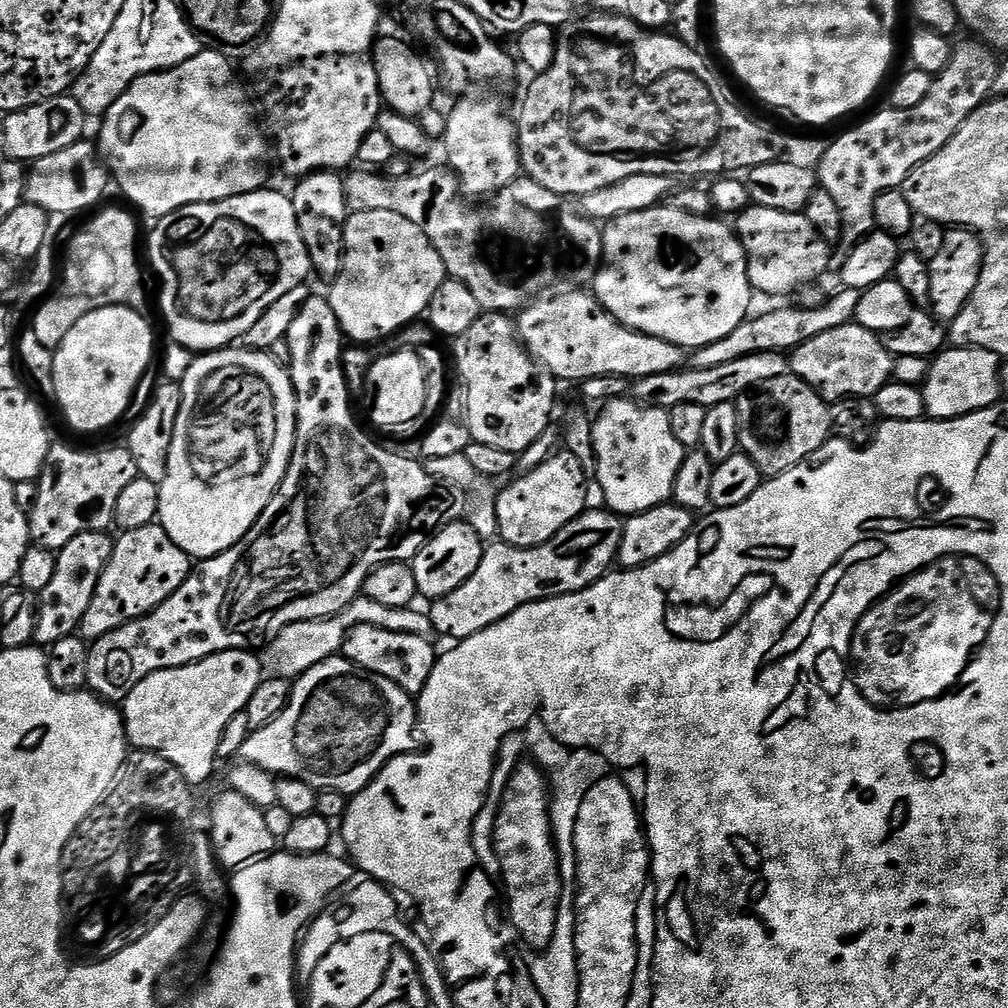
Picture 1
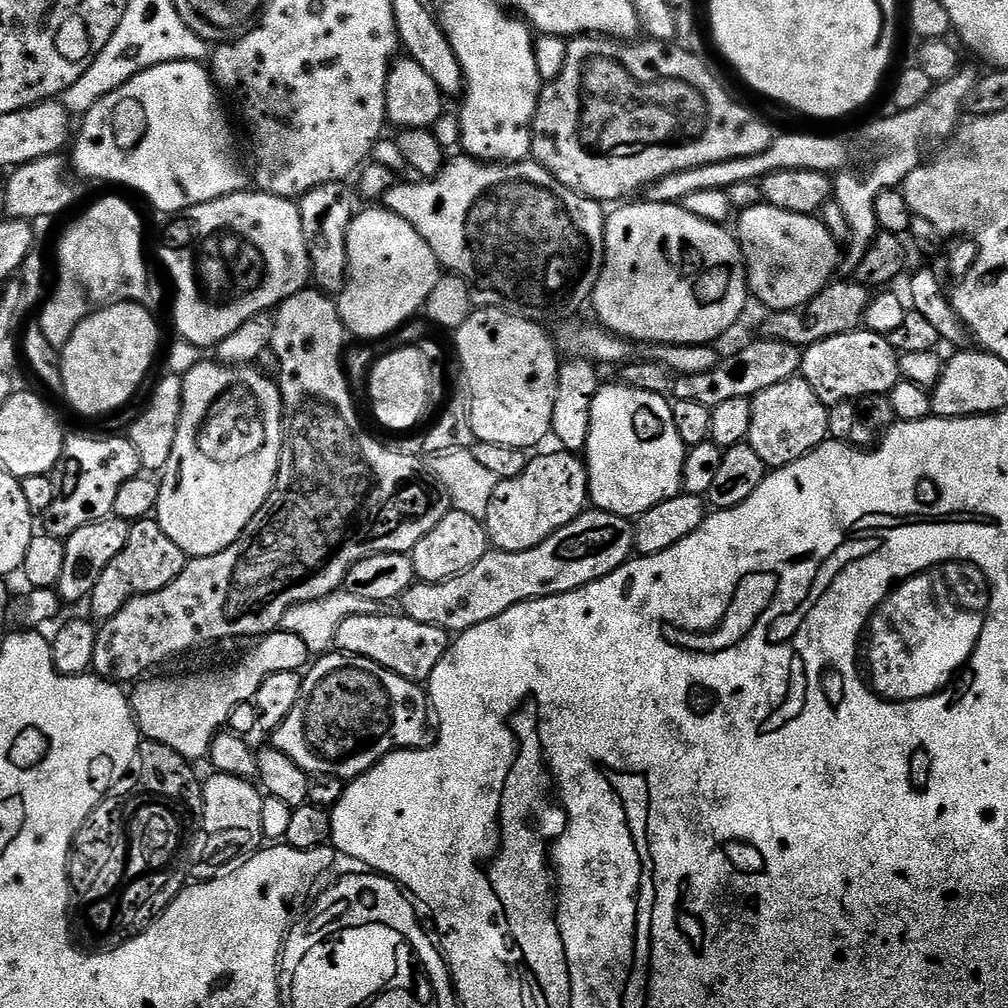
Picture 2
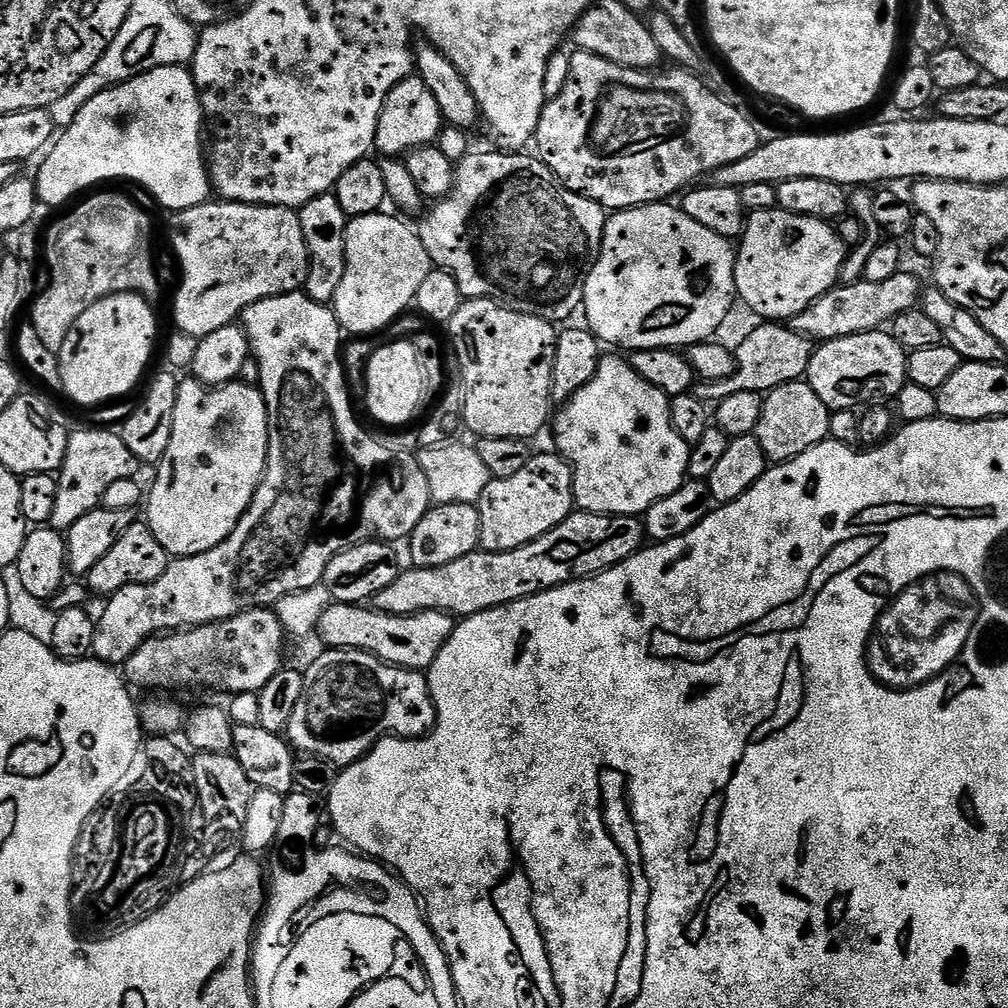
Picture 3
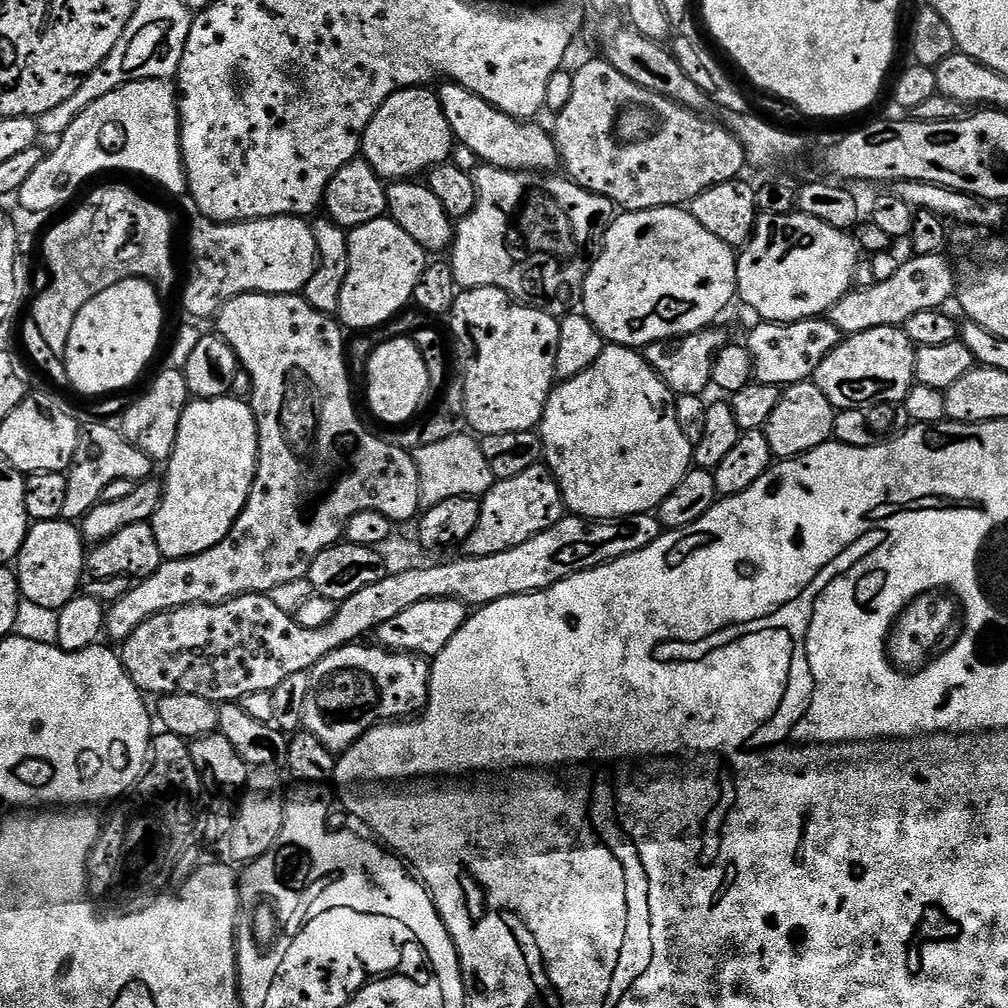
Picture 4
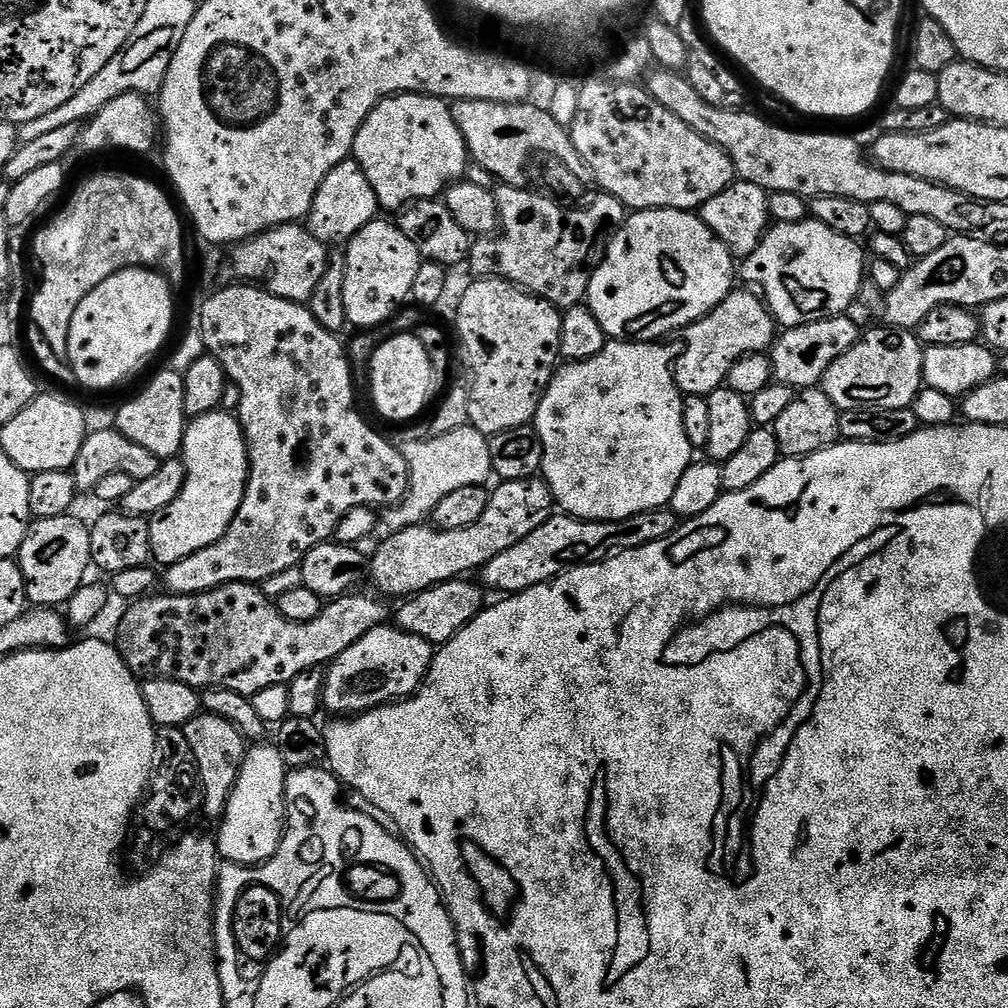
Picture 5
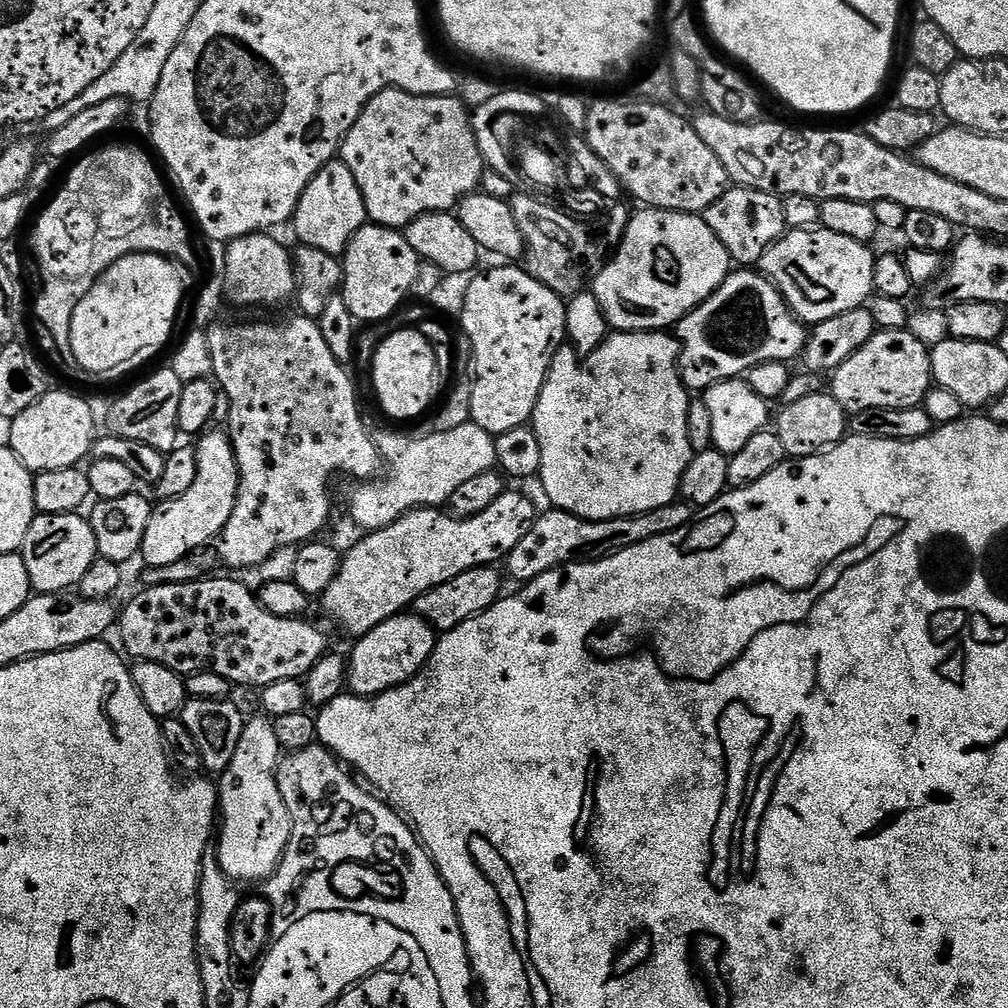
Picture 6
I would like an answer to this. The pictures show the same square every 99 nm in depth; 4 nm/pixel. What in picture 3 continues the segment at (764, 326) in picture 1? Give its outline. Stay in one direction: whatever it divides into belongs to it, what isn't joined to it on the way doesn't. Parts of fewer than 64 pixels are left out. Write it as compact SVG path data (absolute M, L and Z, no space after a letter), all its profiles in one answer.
M907 270L896 272L894 278L886 278L886 282L870 282L863 279L857 284L840 284L822 294L822 298L818 298L810 306L806 306L802 314L791 320L790 327L813 342L874 332L883 329L898 314L917 307L921 291L922 284Z

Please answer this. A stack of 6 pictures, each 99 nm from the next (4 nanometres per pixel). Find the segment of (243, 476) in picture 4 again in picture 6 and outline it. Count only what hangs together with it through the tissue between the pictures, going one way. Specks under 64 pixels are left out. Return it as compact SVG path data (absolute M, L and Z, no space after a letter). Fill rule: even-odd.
M208 430L195 445L198 458L198 478L194 486L182 494L182 498L165 500L152 509L150 526L146 526L146 538L142 538L140 556L149 568L170 566L179 560L187 560L203 544L211 545L220 531L230 522L230 514L238 498L238 462L234 458L232 444L223 431ZM200 443L200 444L199 444Z

